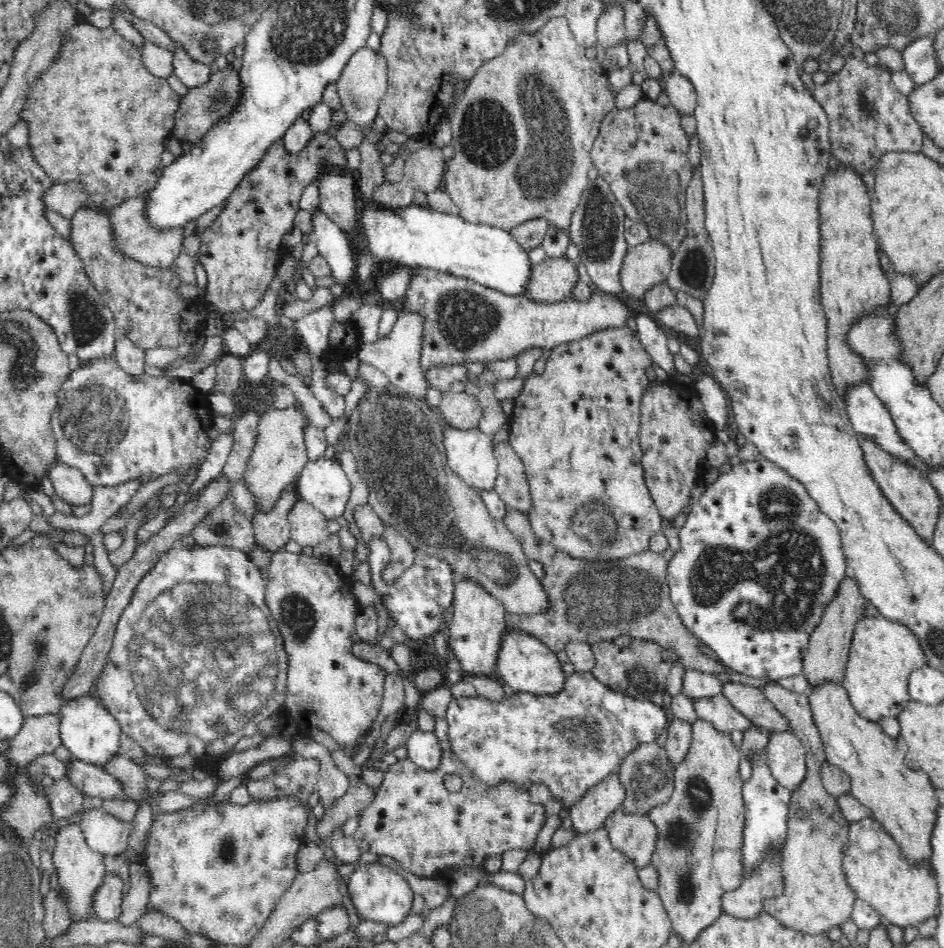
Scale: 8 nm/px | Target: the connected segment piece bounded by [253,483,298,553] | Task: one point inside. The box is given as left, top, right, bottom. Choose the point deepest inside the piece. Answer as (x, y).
(271, 528)

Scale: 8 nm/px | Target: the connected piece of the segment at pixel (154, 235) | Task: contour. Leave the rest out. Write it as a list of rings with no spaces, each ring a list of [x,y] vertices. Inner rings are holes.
[[[144,197],[128,199],[110,209],[108,220],[111,224],[111,242],[115,245],[115,252],[144,266],[171,267],[183,248],[185,229],[174,229],[166,233],[155,232],[155,229],[147,224],[147,218],[140,212],[143,210],[143,202]]]

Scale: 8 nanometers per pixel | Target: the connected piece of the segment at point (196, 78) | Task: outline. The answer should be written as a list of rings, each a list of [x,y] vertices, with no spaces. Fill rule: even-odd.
[[[176,42],[174,46],[174,65],[173,73],[189,88],[195,88],[208,82],[210,74],[213,70],[213,64],[200,63],[194,61],[183,48],[183,45]]]

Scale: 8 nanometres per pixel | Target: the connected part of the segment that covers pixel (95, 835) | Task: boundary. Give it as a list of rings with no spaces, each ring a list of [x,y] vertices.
[[[102,806],[83,811],[79,828],[84,833],[87,845],[95,851],[121,854],[128,848],[131,824],[118,820]]]

